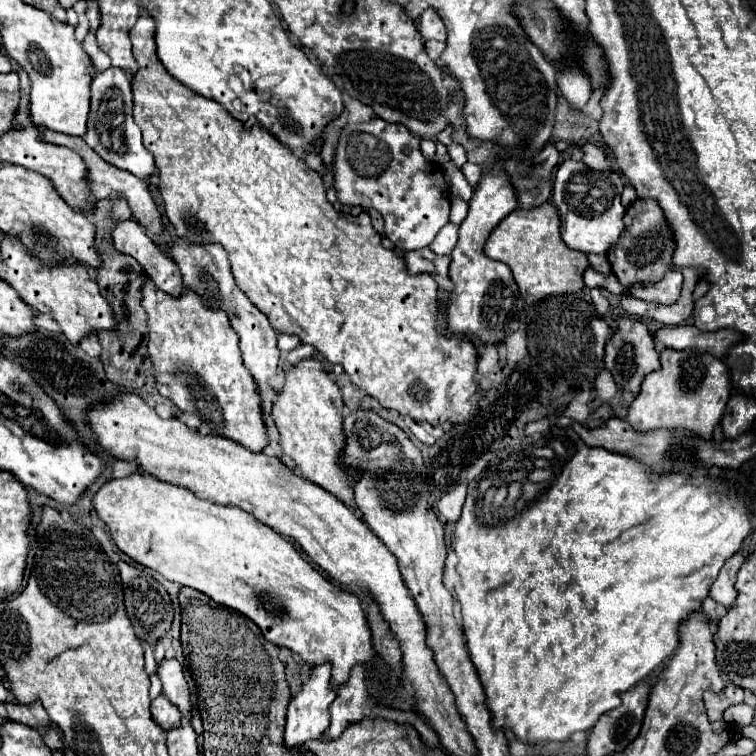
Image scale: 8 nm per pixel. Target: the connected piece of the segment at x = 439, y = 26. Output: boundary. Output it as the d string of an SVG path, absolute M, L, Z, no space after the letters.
M425 9L419 15L419 33L423 35L423 39L437 39L437 41L447 39L445 25L441 23L441 17L437 17L433 9Z

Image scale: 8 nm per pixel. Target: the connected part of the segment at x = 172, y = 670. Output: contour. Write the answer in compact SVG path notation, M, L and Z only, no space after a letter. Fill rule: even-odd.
M163 659L157 665L157 675L163 683L163 693L171 703L179 707L179 711L191 719L191 703L189 703L189 687L183 677L183 669L177 659Z

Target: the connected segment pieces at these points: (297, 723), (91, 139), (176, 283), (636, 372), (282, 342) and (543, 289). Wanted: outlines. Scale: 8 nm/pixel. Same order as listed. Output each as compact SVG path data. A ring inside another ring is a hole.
M321 663L317 667L309 667L307 677L301 685L301 691L293 695L287 707L287 727L285 727L285 743L287 747L299 747L305 741L319 739L329 727L329 705L335 699L335 691L331 687L331 665Z
M109 67L107 71L93 77L93 83L91 83L91 111L89 111L85 141L105 161L113 163L115 167L131 171L139 179L149 177L155 169L153 155L145 149L143 139L141 139L141 129L133 121L131 83L129 83L125 71L119 69L119 67Z
M135 219L115 221L111 237L113 237L113 247L137 259L145 269L145 273L155 281L155 285L161 291L175 297L181 293L183 281L181 281L181 273L177 271L177 265L167 253L163 253L151 241L151 237Z
M617 319L619 327L615 331L615 335L609 339L607 343L607 351L605 351L605 367L611 371L615 383L619 385L619 389L629 391L631 395L639 395L641 383L645 379L645 375L657 371L661 367L659 363L659 351L655 349L655 341L649 335L647 327L641 321L635 319Z
M283 333L281 337L278 338L277 344L279 349L281 349L281 353L285 355L285 353L289 353L291 349L295 349L295 347L299 347L301 345L301 339L297 339L297 341L293 341L291 339L291 335L287 335L287 333Z
M543 203L527 211L515 209L493 229L485 243L485 255L509 265L519 291L529 305L545 295L579 291L583 287L581 273L589 267L587 255L573 251L563 243L559 223L559 213L551 203Z

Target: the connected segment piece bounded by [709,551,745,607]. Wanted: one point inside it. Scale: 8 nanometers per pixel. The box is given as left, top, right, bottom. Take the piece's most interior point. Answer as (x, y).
(723, 592)

